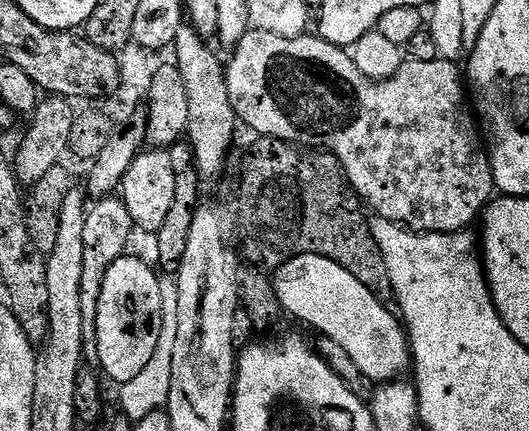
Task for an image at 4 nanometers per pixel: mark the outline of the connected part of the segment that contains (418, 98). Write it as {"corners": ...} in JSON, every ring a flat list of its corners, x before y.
{"corners":[[249,30,242,38,242,42,231,53,232,61,227,61,228,89,230,102,234,106,239,123,256,131,257,137,270,136,273,140,284,140,287,144,303,146,308,150,323,150,333,152,338,162,344,168,344,177,348,179,352,189,369,209,373,208,376,216,386,218,390,222,400,225,414,232,462,232,469,226,477,223,478,217,488,207,496,192,496,183,492,167,488,161,486,145,478,127,478,121,470,107,470,96,466,91,462,72,456,69,457,65,450,60,439,58,430,62,418,62,405,59,404,65,389,80,371,80,354,66,351,55,337,44,326,42,318,34,305,34,294,38,282,38,278,34]]}

